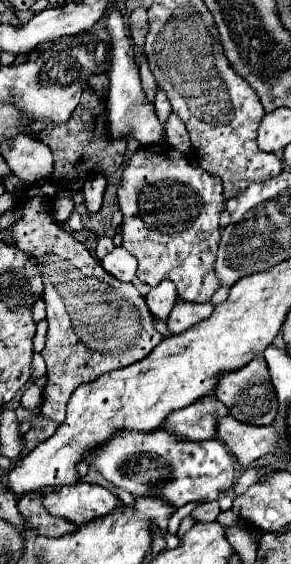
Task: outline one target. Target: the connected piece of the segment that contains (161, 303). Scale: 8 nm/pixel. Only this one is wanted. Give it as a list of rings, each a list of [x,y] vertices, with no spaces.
[[[161,281],[159,285],[151,287],[151,291],[145,295],[145,301],[147,301],[151,313],[165,321],[167,315],[171,313],[171,309],[173,309],[173,303],[177,301],[173,281]]]

